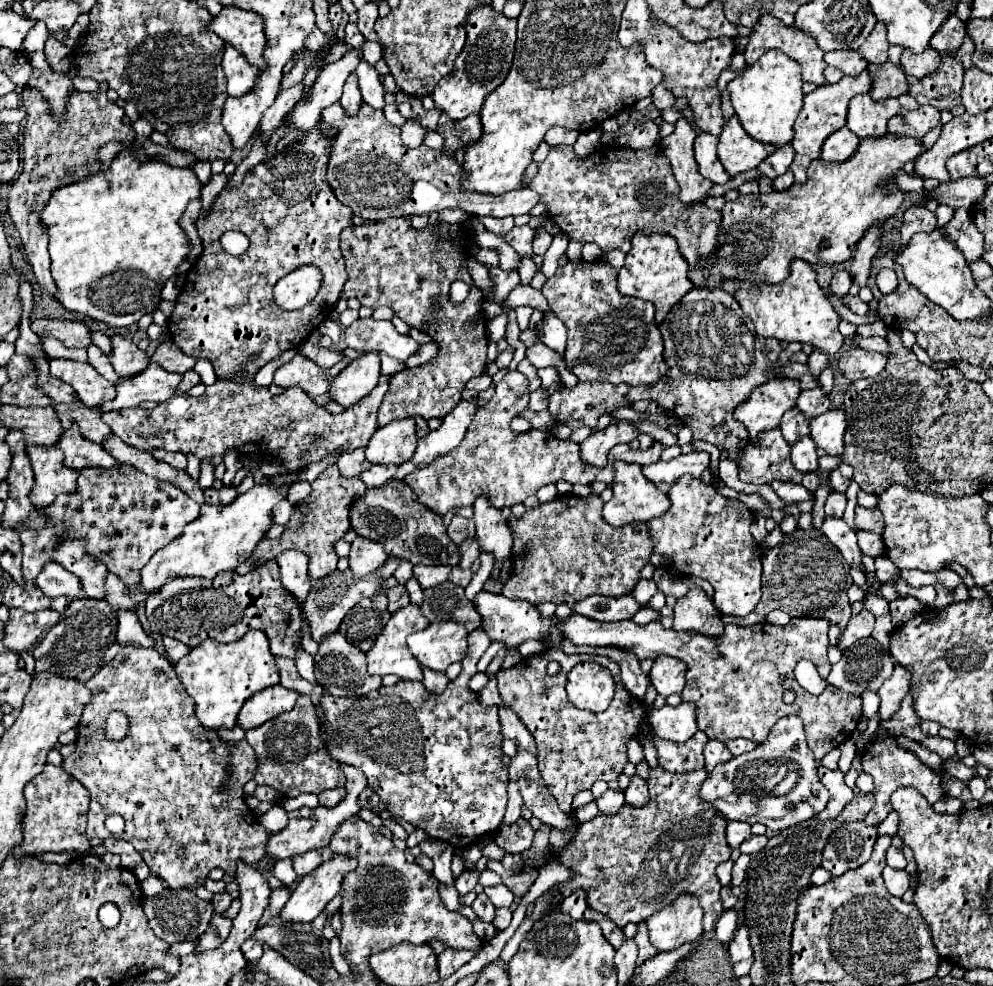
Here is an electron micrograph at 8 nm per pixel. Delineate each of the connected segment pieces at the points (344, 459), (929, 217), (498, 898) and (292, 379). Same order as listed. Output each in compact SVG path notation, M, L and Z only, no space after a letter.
M364 448L352 450L352 452L348 452L348 454L342 454L336 464L338 464L340 474L342 474L344 478L360 476L360 472L368 470L368 466L370 466L370 462L368 462L366 456L364 456Z
M912 206L906 210L904 214L904 224L900 228L900 234L902 234L902 240L900 244L902 246L908 246L910 238L916 234L916 232L934 232L938 228L936 224L936 214L930 212L928 208L918 208L918 206Z
M498 884L498 886L492 886L492 888L484 888L484 894L490 898L490 902L496 908L508 908L512 904L512 900L514 900L514 894L504 884Z
M300 352L276 370L274 382L282 388L302 386L310 398L318 398L320 394L326 394L326 390L330 388L328 372Z

